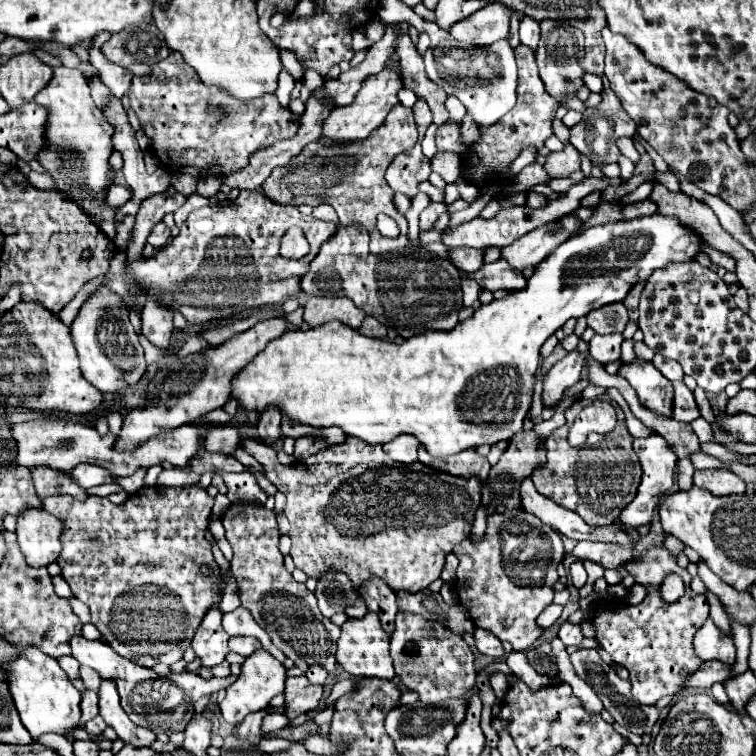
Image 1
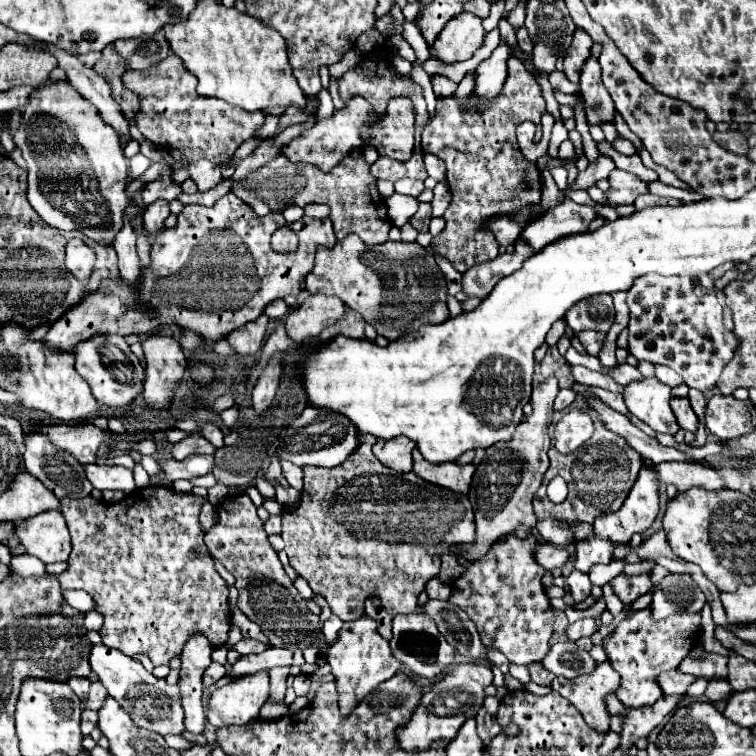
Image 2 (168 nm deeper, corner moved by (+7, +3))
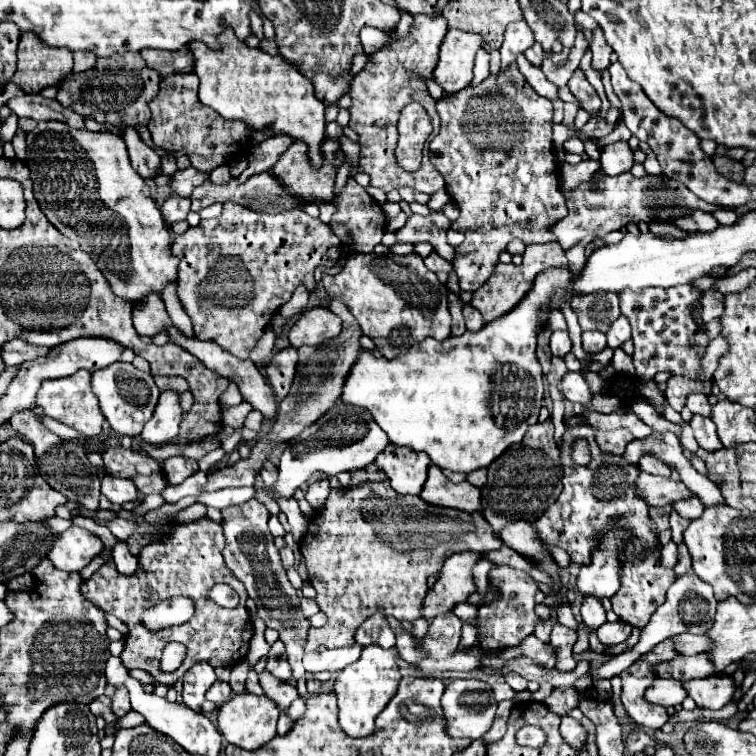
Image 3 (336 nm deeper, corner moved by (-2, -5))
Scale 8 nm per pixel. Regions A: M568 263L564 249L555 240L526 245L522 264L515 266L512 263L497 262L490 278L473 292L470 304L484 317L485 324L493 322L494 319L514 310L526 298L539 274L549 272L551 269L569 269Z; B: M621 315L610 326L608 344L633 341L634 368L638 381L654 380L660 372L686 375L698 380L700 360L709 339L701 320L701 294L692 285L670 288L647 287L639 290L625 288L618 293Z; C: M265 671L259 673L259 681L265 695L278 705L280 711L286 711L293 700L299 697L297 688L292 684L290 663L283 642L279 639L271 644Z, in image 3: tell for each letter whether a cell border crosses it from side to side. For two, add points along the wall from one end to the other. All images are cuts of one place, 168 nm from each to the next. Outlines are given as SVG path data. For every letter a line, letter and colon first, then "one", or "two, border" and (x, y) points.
A: one
B: two, border (621, 315), (630, 326), (631, 338)
C: two, border (265, 671), (271, 672), (279, 680), (290, 684)

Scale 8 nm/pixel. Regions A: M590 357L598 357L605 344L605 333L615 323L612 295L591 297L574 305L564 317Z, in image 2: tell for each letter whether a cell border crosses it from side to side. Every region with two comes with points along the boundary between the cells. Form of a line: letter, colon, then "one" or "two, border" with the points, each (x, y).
A: two, border (576, 333), (584, 329), (596, 329), (604, 333)

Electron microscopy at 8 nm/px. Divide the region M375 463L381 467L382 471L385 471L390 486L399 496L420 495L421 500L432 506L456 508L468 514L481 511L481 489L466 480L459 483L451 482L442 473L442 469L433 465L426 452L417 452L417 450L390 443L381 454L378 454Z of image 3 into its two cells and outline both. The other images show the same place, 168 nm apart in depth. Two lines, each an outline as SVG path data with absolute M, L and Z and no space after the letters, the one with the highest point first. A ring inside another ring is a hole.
M391 443L378 454L375 463L385 471L390 486L399 496L419 495L425 485L429 468L433 466L426 452L417 452Z
M431 466L420 499L432 506L456 508L468 514L481 511L481 489L469 482L451 482L438 466Z

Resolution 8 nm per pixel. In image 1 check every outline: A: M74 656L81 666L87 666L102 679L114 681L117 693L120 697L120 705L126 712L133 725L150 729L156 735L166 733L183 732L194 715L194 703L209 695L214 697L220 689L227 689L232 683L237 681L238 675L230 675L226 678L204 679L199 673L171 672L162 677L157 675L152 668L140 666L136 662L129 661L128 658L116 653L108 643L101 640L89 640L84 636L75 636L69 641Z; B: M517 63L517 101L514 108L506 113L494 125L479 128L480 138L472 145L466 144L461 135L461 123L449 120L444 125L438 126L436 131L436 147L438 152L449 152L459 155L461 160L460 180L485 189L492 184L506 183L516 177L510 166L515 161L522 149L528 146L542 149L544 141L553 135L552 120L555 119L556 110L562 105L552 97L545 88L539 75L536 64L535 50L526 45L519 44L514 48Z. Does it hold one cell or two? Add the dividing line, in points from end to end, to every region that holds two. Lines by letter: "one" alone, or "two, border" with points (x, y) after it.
A: one
B: one

